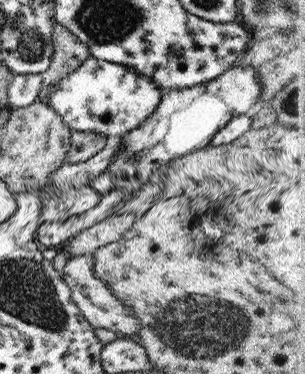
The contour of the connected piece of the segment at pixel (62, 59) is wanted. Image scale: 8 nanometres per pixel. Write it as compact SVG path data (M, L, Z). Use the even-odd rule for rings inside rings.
M54 22L50 65L40 74L42 81L37 90L37 101L46 102L48 90L56 86L64 76L73 72L89 56L89 51L82 42L66 28Z

